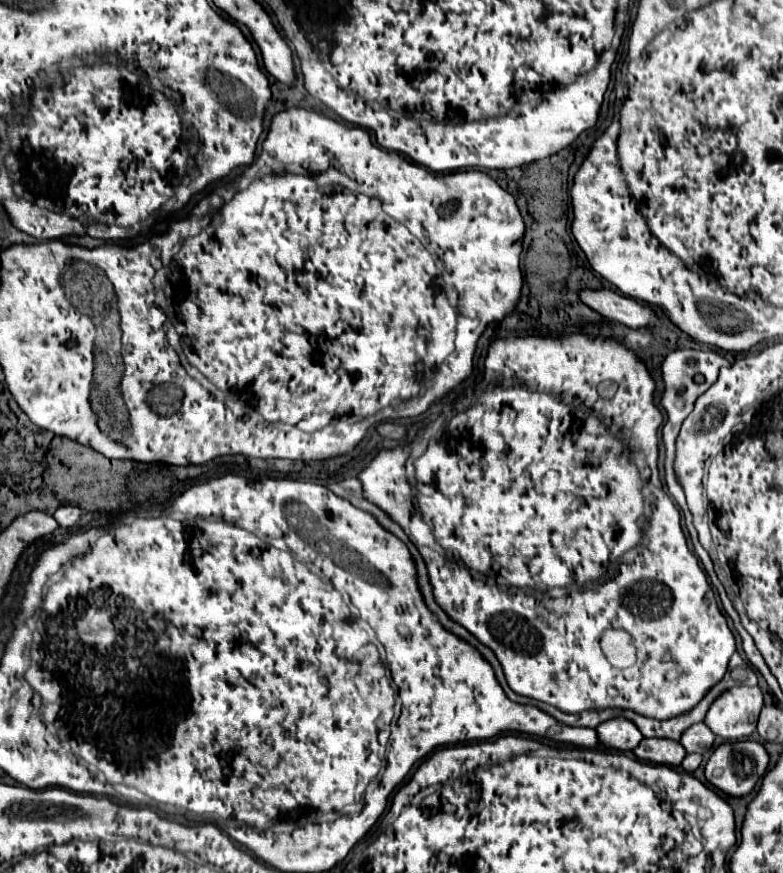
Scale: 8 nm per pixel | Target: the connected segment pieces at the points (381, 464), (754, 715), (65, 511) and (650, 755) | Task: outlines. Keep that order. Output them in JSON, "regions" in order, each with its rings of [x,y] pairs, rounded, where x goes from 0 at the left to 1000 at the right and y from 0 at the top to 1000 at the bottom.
{"regions":[[[[517,512],[487,514],[481,519],[481,523],[456,544],[456,549],[461,551],[464,567],[469,567],[469,574],[474,574],[484,583],[489,583],[520,611],[524,605],[524,593],[527,584],[525,575],[527,560],[517,549],[517,526],[520,526],[520,514]]],[[[936,787],[911,803],[898,828],[921,847],[951,847],[964,837],[972,810],[969,787]]],[[[80,578],[70,585],[68,592],[78,604],[93,604],[103,595],[103,583],[96,578]]],[[[821,847],[811,858],[808,865],[819,872],[829,872],[829,874],[842,874],[842,876],[854,876],[854,879],[865,879],[872,867],[875,867],[875,858],[870,851],[865,849],[852,849],[852,847]]]]}

